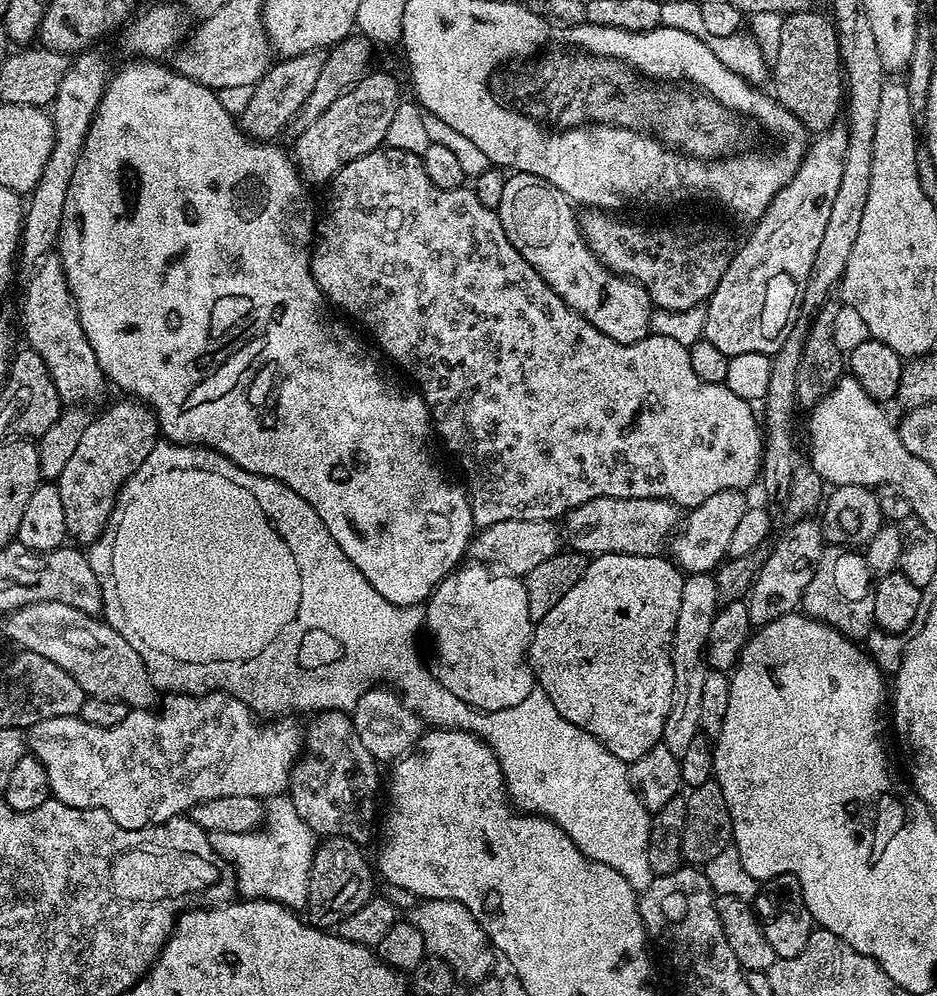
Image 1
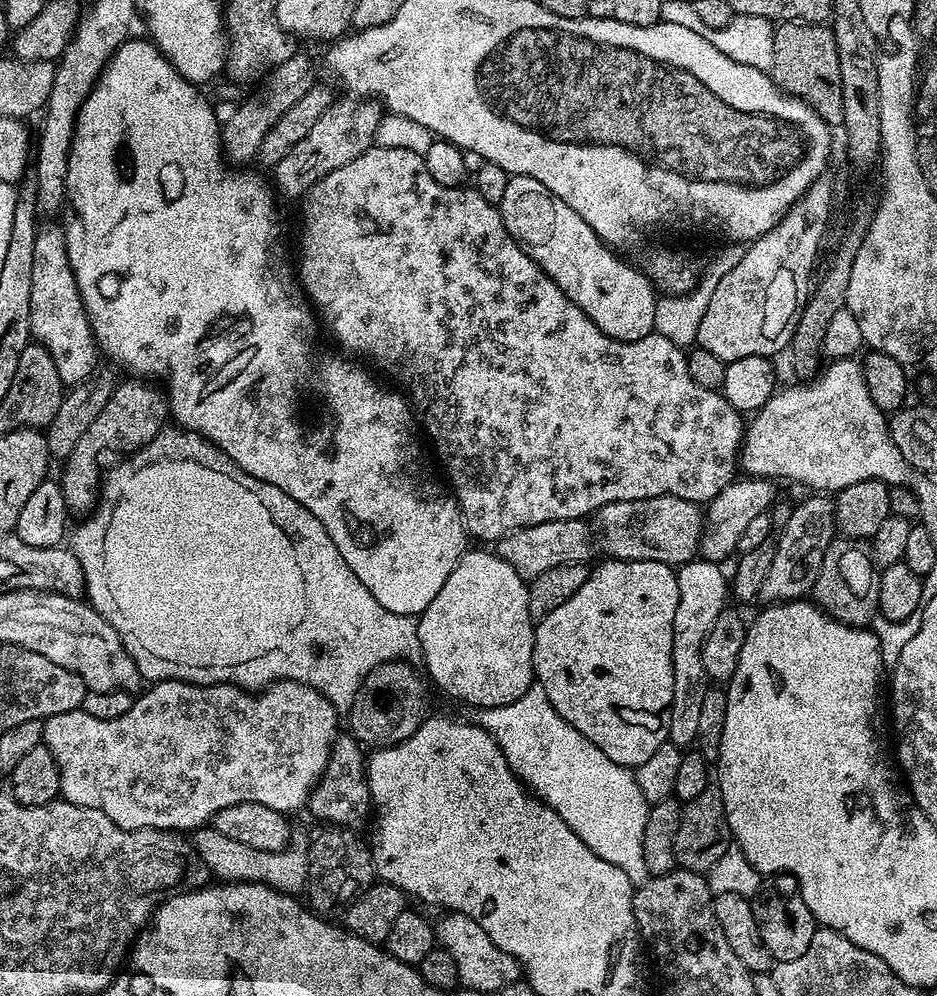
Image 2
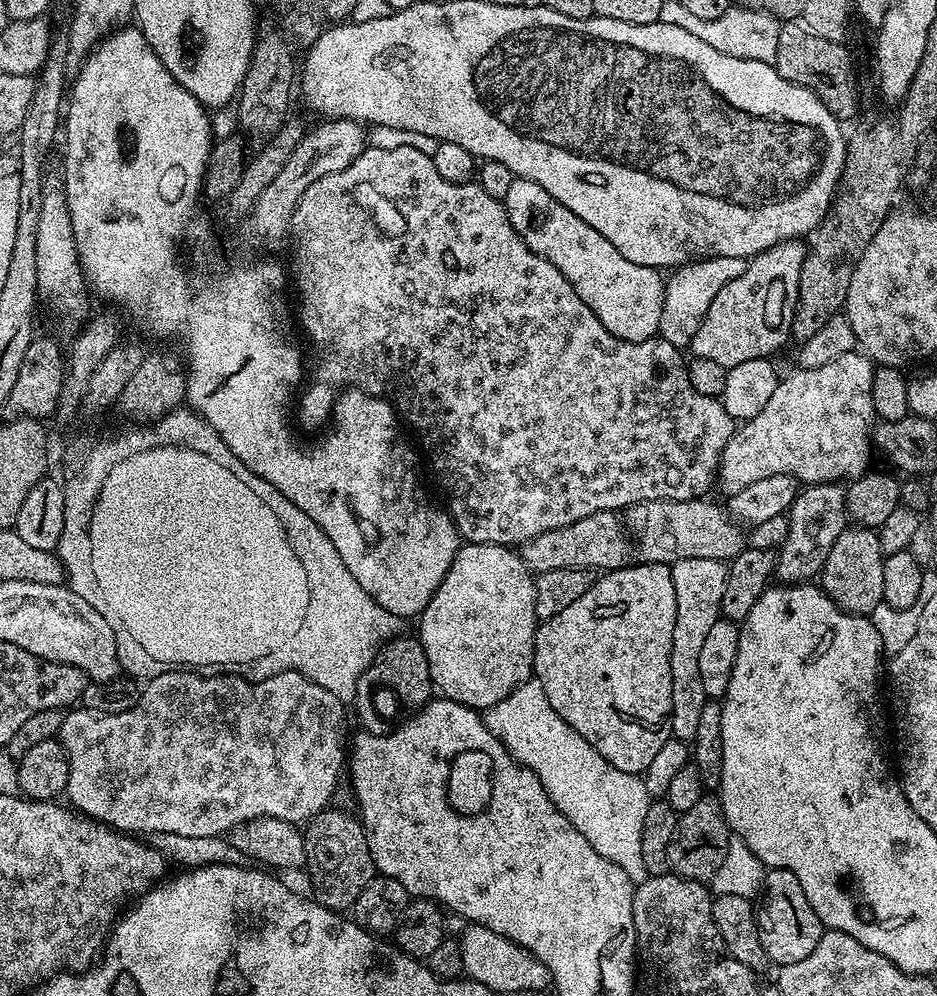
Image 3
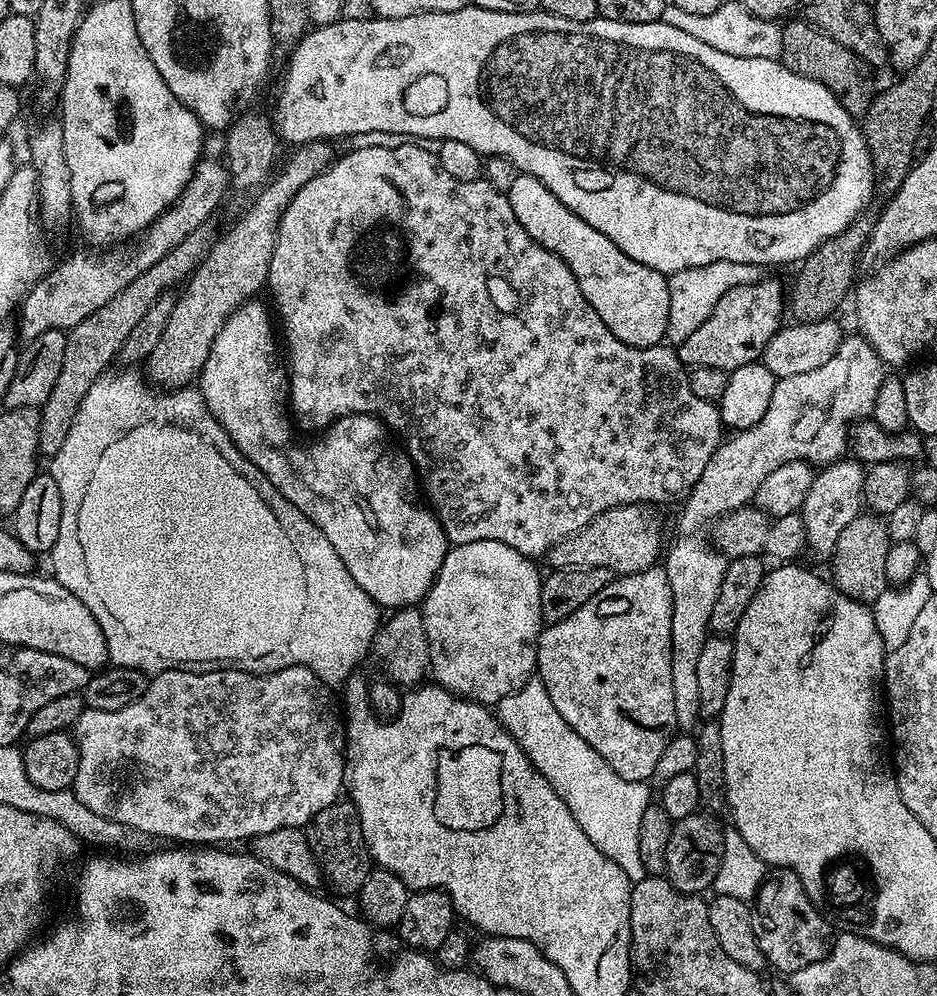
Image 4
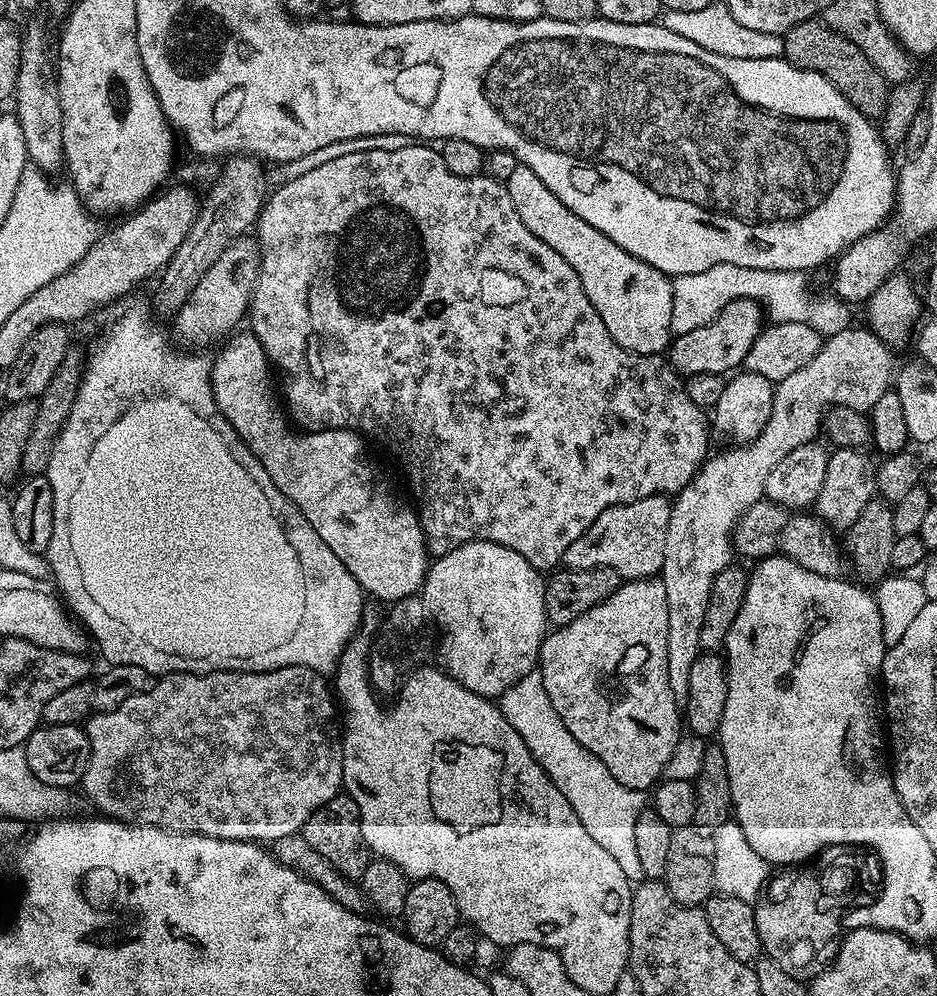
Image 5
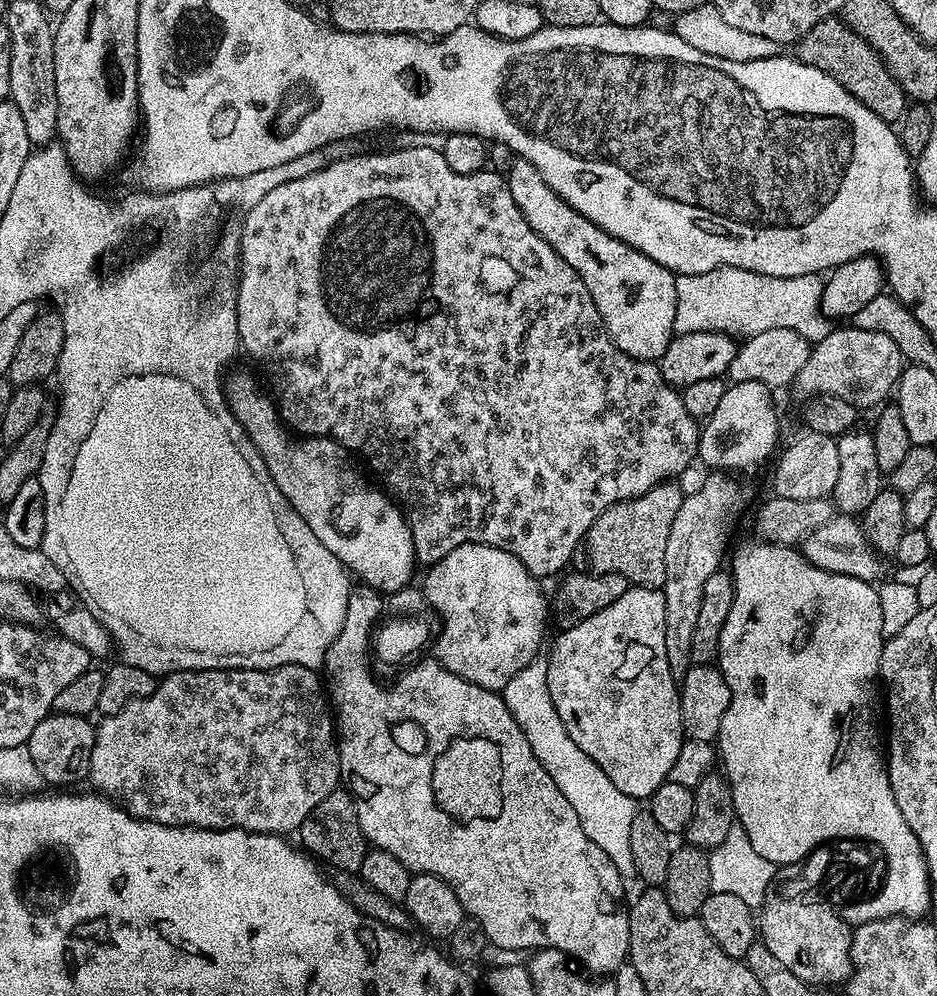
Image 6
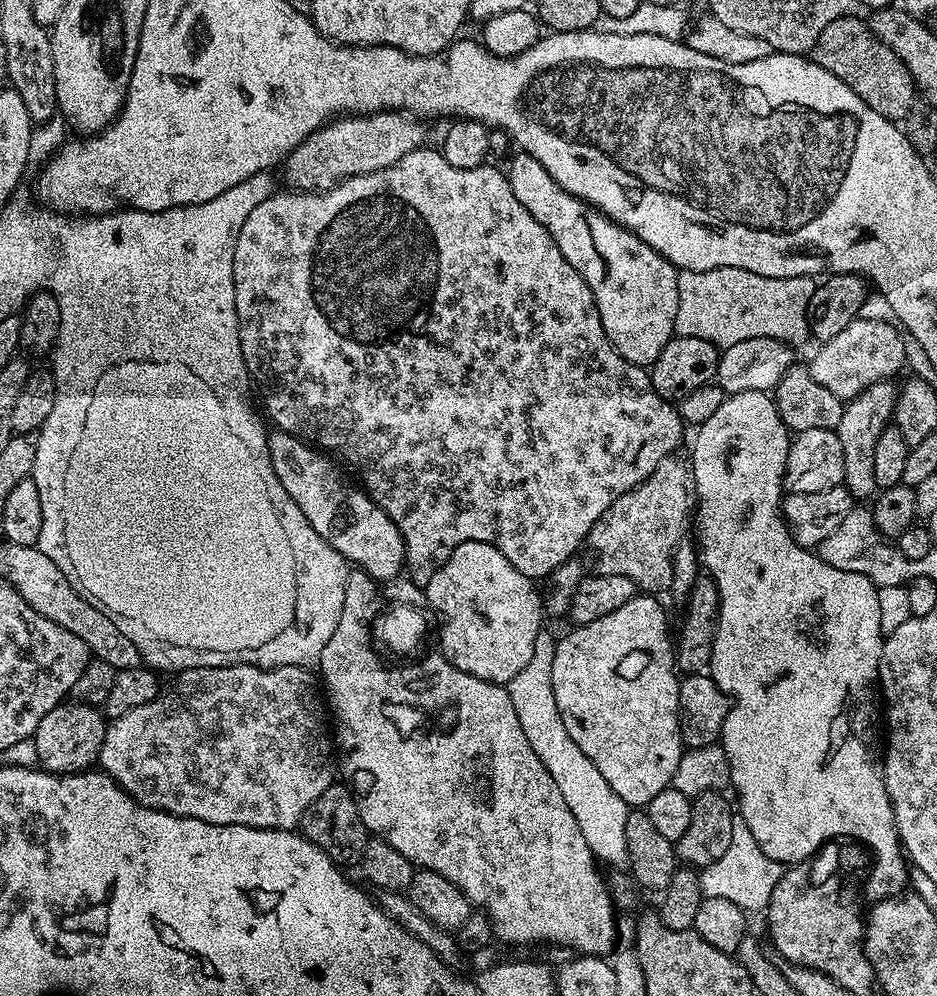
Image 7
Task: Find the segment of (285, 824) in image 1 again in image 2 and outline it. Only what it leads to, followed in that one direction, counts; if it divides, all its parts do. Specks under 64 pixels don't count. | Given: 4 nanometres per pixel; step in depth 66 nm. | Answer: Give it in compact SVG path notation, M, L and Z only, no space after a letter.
M209 834L204 840L204 853L199 853L198 860L205 864L210 871L213 872L213 877L219 878L224 882L243 882L245 884L265 884L268 888L277 888L280 892L296 894L308 883L308 854L305 845L302 843L293 843L291 847L283 852L259 852L242 842L234 842L234 838L226 838Z

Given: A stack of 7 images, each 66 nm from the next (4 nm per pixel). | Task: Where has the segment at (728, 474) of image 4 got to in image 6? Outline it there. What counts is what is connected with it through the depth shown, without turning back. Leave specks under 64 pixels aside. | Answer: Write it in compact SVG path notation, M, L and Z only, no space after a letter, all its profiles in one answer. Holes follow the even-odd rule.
M836 326L828 331L826 338L812 344L810 358L806 358L806 366L802 366L794 384L808 392L809 397L837 396L849 400L857 410L875 409L893 395L905 367L906 357L898 350L894 338L885 332ZM712 474L708 481L705 482L704 485L701 486L697 492L689 491L687 495L684 497L684 501L682 502L682 506L678 506L678 514L674 514L674 526L670 526L670 538L666 541L666 582L663 586L663 594L666 598L666 658L670 662L670 670L674 674L674 678L677 682L683 681L684 675L686 674L686 670L691 668L693 665L692 655L690 654L690 642L692 641L692 635L694 634L694 626L698 623L698 609L702 606L702 586L704 583L708 581L710 578L710 574L714 574L715 572L721 571L723 562L726 560L726 552L724 556L724 547L728 544L728 532L727 528L731 526L732 523L736 520L736 515L740 512L740 507L744 504L744 492L739 488L736 484L731 484L730 481L727 480L727 475L724 474Z

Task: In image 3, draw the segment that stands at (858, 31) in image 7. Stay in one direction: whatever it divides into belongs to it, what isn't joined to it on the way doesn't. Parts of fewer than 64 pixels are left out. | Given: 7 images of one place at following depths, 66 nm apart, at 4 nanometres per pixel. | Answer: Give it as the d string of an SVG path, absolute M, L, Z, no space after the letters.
M784 22L778 34L774 67L782 78L786 78L786 82L809 88L824 103L826 110L830 110L830 114L842 122L848 122L855 118L860 100L856 97L856 80L852 77L852 56L846 49L844 44L830 42L830 38L822 38L802 24Z

